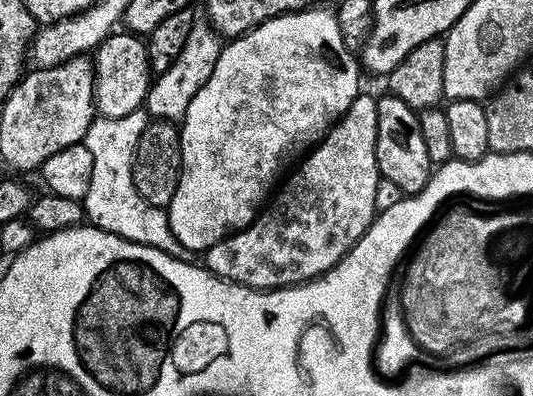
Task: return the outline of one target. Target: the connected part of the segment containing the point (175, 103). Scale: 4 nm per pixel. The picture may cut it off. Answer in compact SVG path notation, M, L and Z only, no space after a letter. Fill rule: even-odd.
M195 26L189 33L189 41L185 41L185 49L181 49L177 61L173 61L168 71L152 82L147 91L145 109L139 108L125 117L98 116L91 123L84 143L94 159L93 172L89 192L83 204L84 216L92 226L146 247L161 249L174 259L186 263L196 262L196 252L185 249L185 245L181 245L181 241L173 237L166 210L149 205L137 192L132 177L132 159L135 156L137 141L150 123L150 116L156 119L182 120L184 113L189 109L189 101L197 97L197 89L201 89L205 81L209 81L209 73L213 73L213 65L217 65L220 50L220 36L210 26Z

